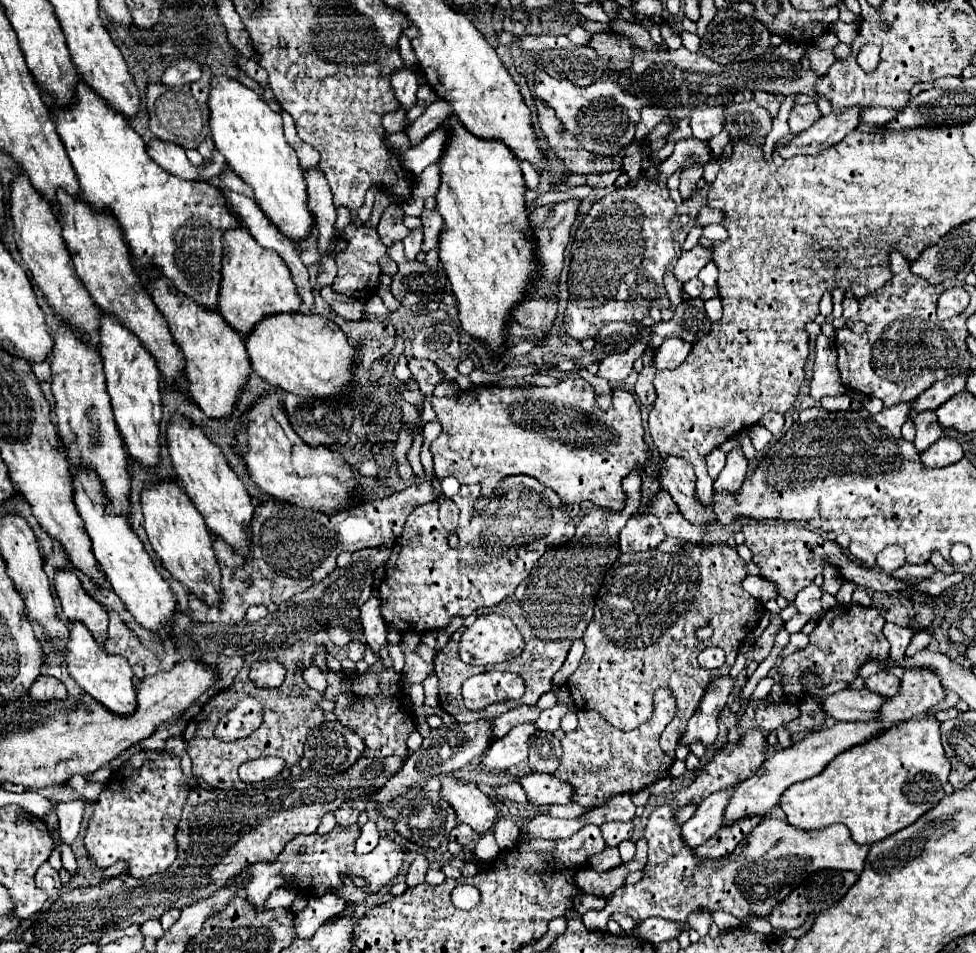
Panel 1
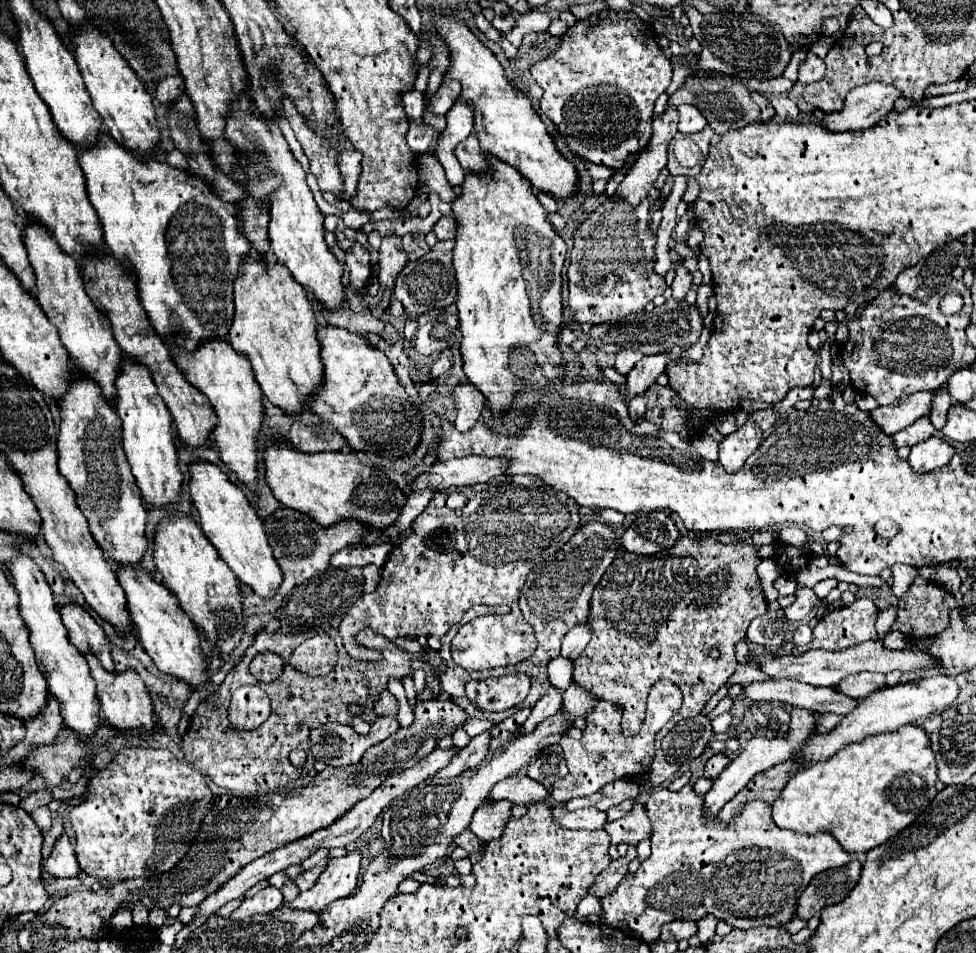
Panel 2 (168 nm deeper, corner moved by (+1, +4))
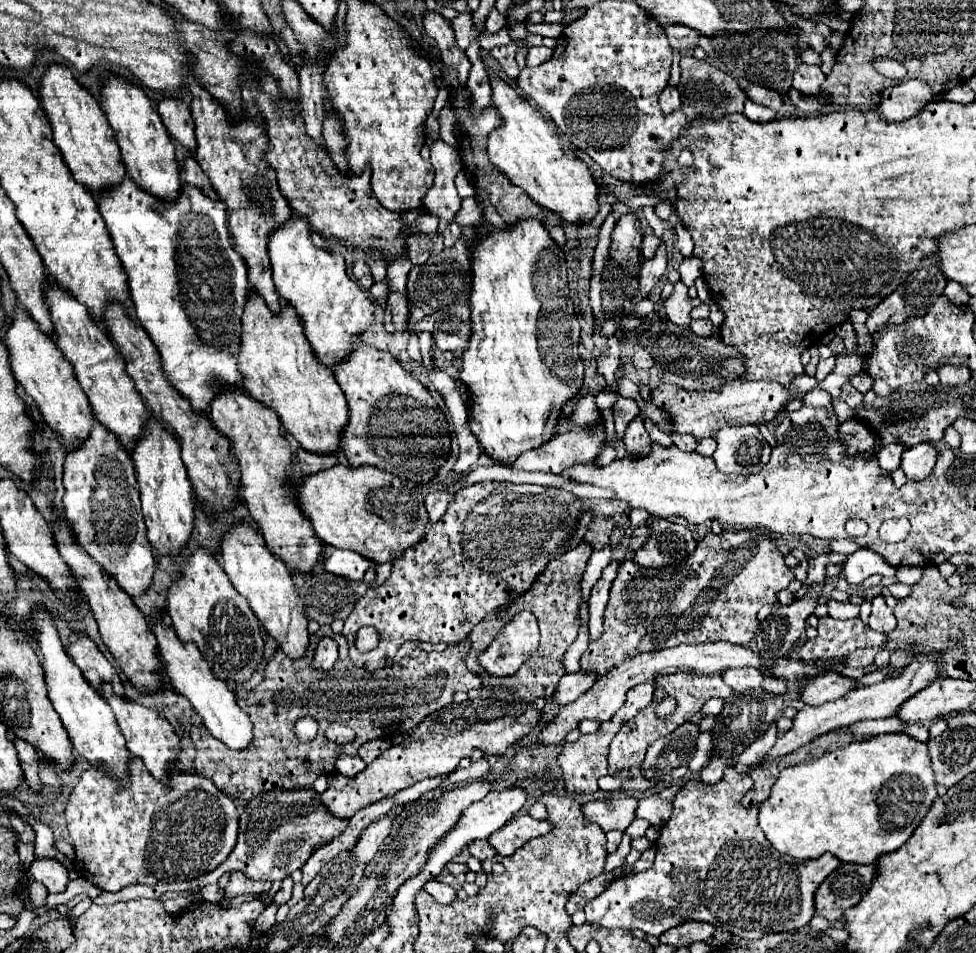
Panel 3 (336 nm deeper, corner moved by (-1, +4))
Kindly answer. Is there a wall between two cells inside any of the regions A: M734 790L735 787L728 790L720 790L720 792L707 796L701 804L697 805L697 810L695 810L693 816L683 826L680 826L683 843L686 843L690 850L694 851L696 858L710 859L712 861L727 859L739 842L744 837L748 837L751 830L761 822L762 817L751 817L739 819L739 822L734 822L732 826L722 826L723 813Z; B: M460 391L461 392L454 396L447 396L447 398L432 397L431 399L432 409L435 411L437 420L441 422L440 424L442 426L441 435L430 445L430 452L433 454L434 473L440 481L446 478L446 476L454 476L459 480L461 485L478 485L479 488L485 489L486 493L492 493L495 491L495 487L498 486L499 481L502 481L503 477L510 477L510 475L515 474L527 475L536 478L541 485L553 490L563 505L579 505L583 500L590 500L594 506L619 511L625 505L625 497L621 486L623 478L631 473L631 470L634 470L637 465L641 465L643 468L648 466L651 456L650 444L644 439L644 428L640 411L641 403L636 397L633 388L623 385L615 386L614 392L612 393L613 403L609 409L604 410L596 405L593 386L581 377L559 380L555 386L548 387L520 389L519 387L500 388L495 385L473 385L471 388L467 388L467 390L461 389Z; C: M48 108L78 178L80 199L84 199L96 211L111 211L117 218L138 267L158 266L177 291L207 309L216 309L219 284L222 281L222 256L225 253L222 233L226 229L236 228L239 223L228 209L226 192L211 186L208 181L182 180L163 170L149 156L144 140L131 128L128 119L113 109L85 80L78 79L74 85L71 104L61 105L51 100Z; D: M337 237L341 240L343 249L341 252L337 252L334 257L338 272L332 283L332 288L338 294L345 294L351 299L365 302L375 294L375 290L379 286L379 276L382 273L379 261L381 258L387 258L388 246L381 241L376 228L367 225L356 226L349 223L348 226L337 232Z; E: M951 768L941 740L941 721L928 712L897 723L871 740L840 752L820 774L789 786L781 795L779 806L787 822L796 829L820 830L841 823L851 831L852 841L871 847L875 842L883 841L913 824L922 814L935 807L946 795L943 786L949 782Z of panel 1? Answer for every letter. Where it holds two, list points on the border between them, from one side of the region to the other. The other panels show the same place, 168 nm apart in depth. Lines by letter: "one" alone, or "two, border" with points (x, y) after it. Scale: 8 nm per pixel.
A: two, border (722, 826), (707, 839), (693, 850)
B: one
C: one
D: one
E: one

